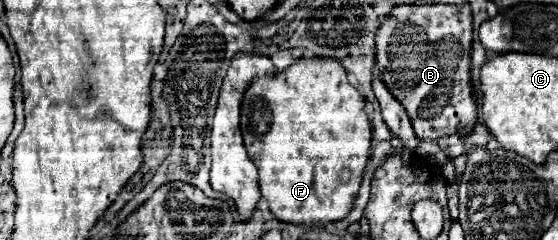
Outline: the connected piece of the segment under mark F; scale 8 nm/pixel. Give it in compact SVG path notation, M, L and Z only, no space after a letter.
M297 58L283 72L277 72L273 76L257 76L255 80L251 80L251 84L247 86L247 90L243 94L243 102L241 102L241 134L243 134L247 154L259 170L261 196L267 200L269 210L275 214L277 220L295 222L295 224L327 224L327 222L341 220L349 214L349 210L353 208L353 202L357 198L361 180L363 180L367 158L371 156L371 122L369 122L367 114L363 112L363 104L365 104L365 98L359 94L359 90L355 86L351 86L347 72L345 72L341 60L337 60L337 58Z

